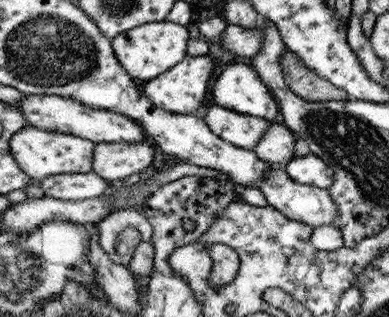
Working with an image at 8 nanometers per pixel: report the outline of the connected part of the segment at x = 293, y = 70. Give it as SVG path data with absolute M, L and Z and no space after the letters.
M286 50L279 63L283 66L287 85L300 98L312 102L348 101L348 92L346 90L334 86L334 84L322 77L318 77L314 70L310 70L304 64L298 54Z

